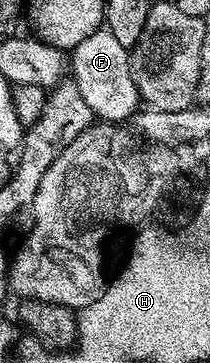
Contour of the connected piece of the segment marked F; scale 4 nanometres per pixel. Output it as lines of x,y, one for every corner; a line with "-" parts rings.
109,29
94,31
92,37
84,37
72,49
72,81
80,89
80,97
88,101
91,116
99,120
121,124
139,110
140,92
130,71
130,51
112,37

